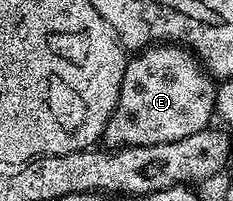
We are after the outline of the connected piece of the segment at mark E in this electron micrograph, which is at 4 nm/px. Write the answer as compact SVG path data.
M160 42L152 44L149 48L136 51L125 66L121 94L117 98L117 106L101 137L102 143L107 143L104 145L108 149L112 149L177 142L181 138L189 138L189 134L197 134L212 123L215 116L216 87L216 81L199 63L199 57L178 44Z

